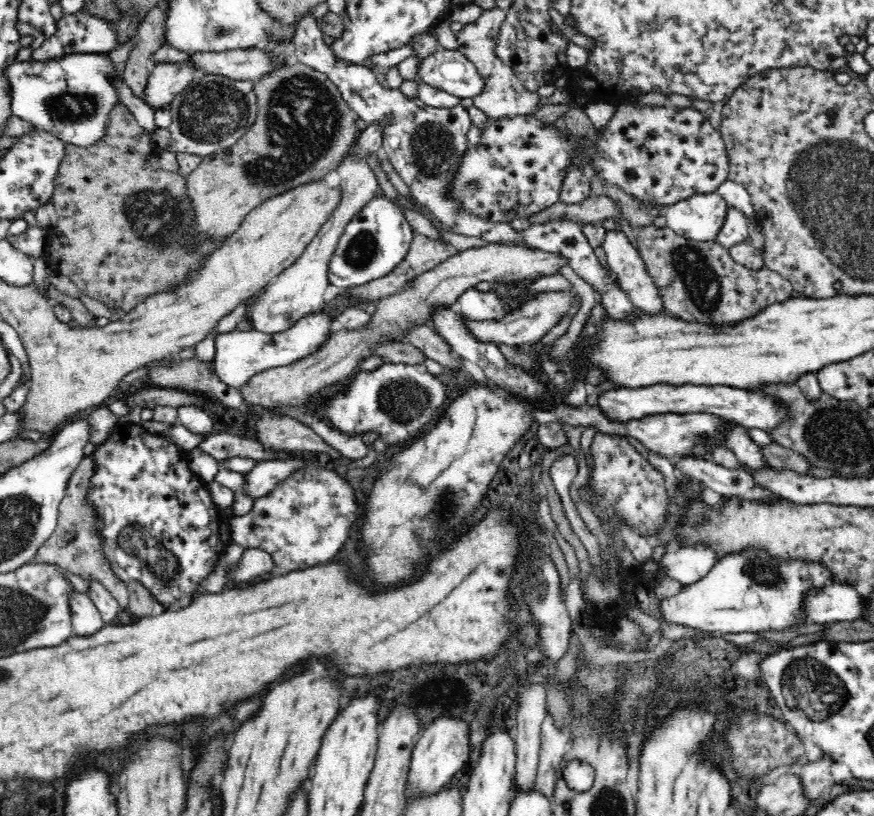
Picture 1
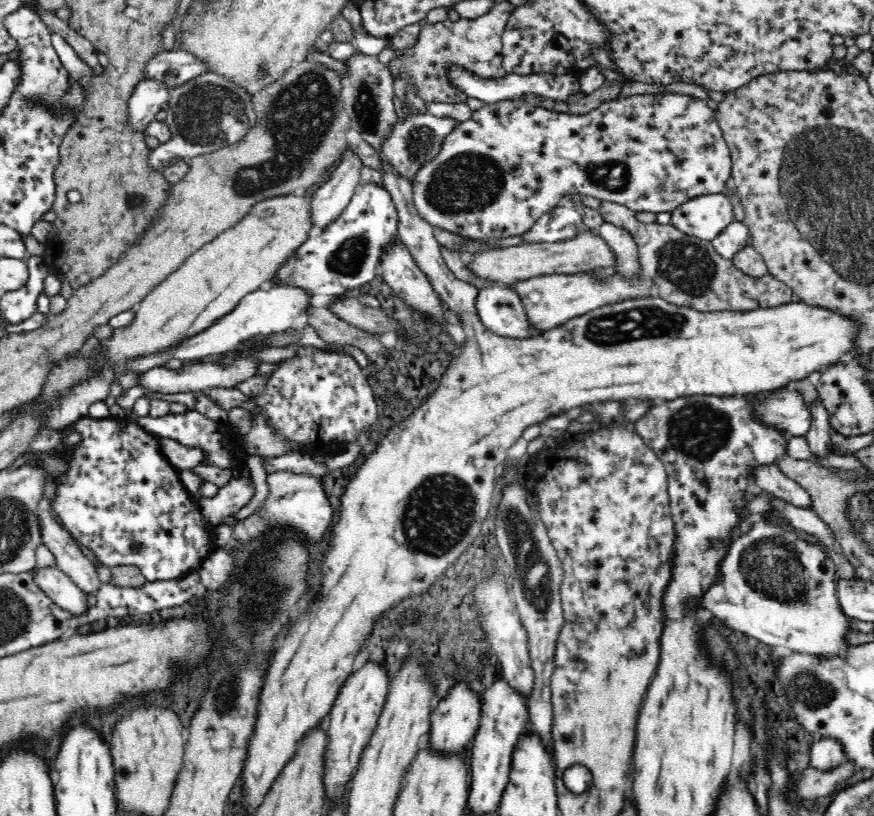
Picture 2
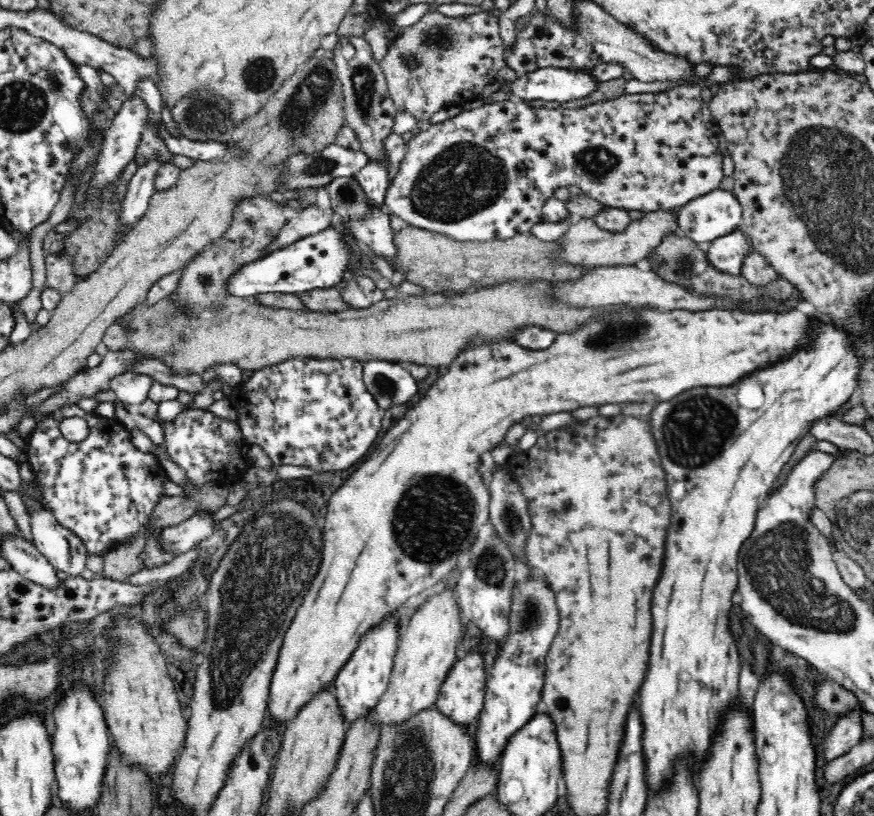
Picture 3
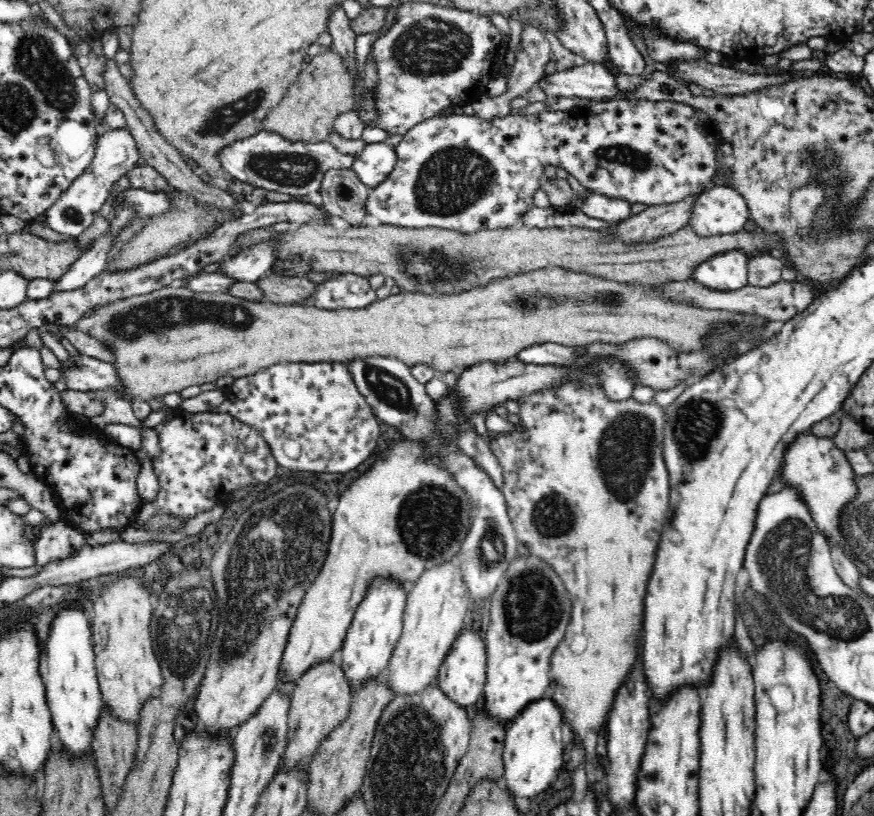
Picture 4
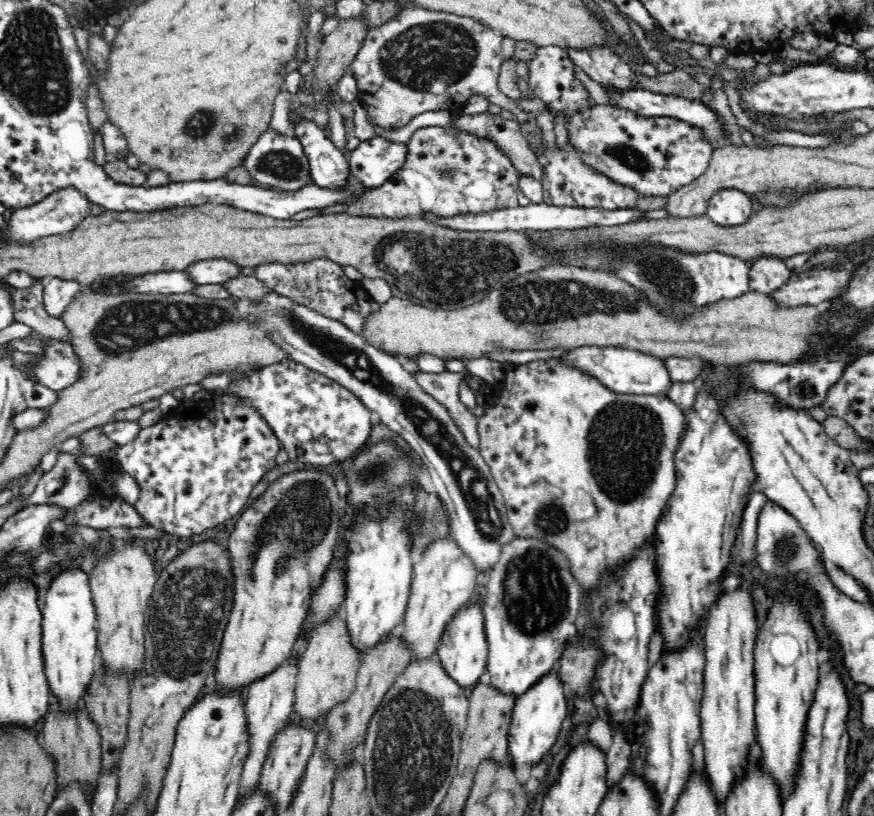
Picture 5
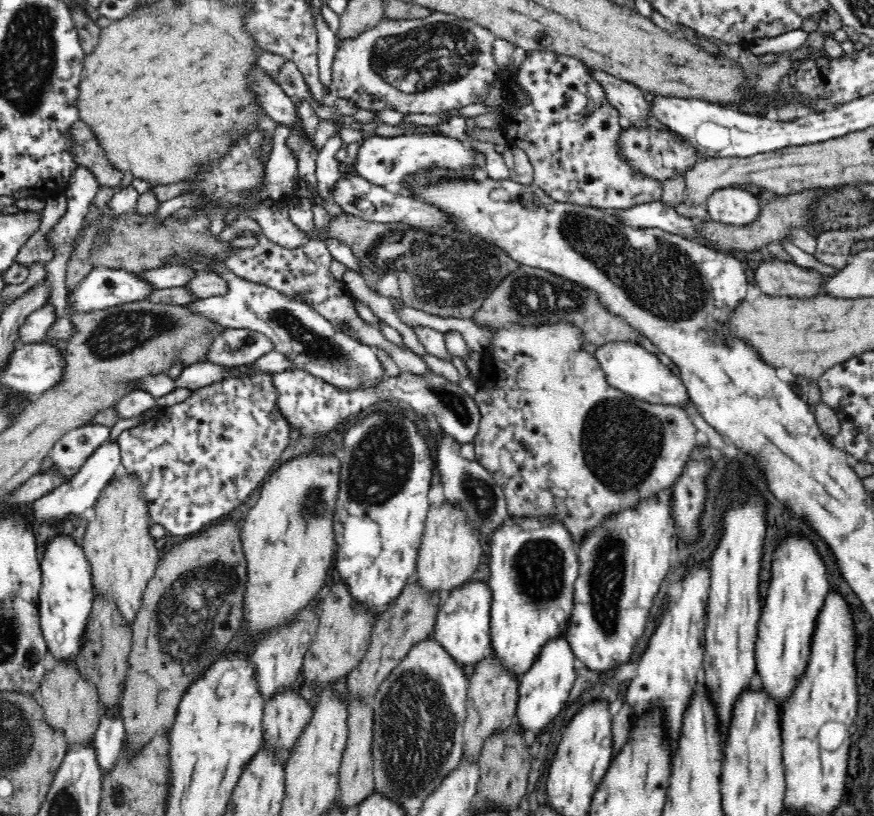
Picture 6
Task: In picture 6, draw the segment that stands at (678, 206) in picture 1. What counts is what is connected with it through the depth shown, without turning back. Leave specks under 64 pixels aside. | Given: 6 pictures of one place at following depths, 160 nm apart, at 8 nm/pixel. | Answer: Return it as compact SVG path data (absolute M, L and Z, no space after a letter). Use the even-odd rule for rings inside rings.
M734 187L718 189L707 198L707 210L714 221L738 227L753 223L762 204L760 196Z

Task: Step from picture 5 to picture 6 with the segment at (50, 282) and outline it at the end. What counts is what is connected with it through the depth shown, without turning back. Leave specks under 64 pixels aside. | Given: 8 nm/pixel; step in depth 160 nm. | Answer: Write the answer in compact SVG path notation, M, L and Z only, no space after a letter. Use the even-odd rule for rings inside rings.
M52 303L32 312L30 316L26 317L24 325L18 330L17 341L14 342L14 346L46 342L46 334L56 322L56 318Z

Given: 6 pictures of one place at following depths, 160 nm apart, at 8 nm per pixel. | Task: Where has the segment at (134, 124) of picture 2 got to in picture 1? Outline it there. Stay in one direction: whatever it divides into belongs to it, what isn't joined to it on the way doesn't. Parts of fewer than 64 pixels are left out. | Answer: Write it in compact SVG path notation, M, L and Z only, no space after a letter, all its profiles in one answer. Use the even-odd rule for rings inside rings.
M186 61L156 64L144 86L144 102L154 110L164 108L197 74L196 67Z

